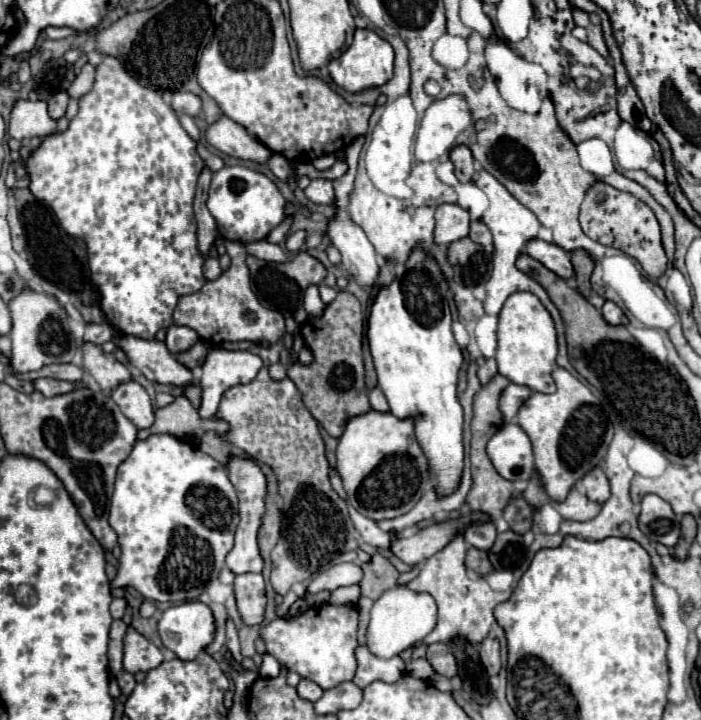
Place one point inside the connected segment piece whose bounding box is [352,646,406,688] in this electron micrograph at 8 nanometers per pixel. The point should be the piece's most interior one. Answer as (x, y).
(370, 668)

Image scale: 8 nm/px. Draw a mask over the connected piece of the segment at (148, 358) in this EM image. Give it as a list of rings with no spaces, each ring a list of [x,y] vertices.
[[[118,334],[114,342],[128,354],[130,364],[136,366],[150,382],[182,386],[182,388],[194,384],[192,372],[168,352],[164,342],[142,340],[122,334]]]

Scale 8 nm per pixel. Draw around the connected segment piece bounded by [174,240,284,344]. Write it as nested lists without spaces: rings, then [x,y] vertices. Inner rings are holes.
[[[226,240],[224,244],[226,244],[226,252],[232,258],[230,268],[226,272],[222,272],[222,276],[218,280],[206,282],[202,286],[202,290],[180,298],[178,308],[174,312],[174,324],[196,330],[198,336],[210,344],[220,344],[224,340],[230,340],[230,342],[238,342],[238,340],[276,342],[284,334],[282,314],[276,310],[264,308],[258,302],[256,294],[252,292],[248,266],[244,264],[246,262],[244,246],[240,242],[230,242],[230,240]]]

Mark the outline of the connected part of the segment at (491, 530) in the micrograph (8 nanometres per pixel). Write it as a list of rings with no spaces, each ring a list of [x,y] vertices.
[[[472,522],[472,526],[468,526],[468,530],[464,530],[464,540],[478,548],[478,550],[490,550],[494,540],[496,540],[496,528],[494,524],[488,522]]]

